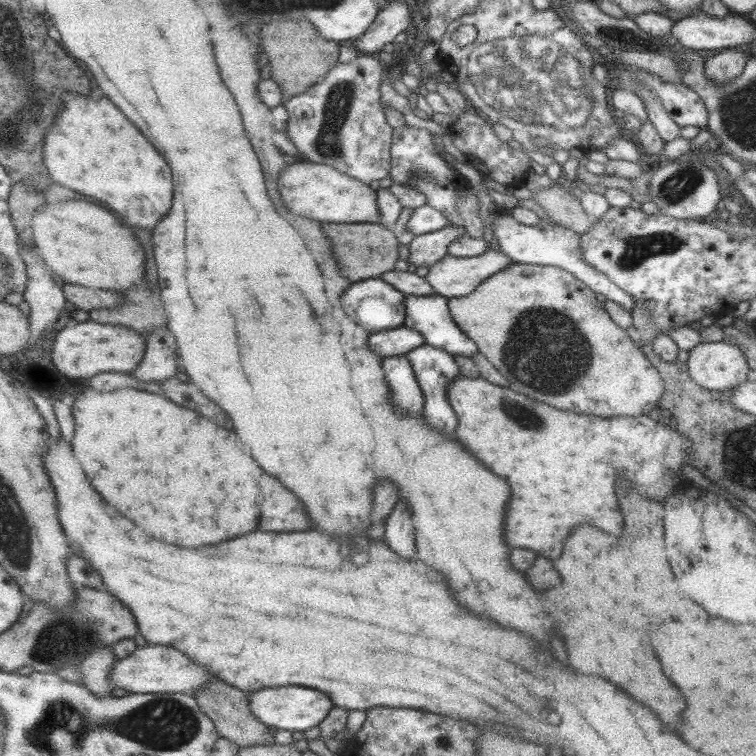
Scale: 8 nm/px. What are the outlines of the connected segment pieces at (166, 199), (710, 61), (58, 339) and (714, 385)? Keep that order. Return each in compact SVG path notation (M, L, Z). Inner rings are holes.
M65 94L63 110L57 114L59 122L53 122L45 133L42 161L52 182L59 182L79 194L91 196L107 208L117 210L119 216L131 226L151 230L157 220L161 220L171 206L171 174L165 160L155 152L155 148L139 134L139 130L107 100L89 98L81 94Z
M734 48L723 49L719 54L705 58L703 68L705 78L709 79L711 83L715 83L715 85L731 83L733 79L741 75L749 55L749 50Z
M77 322L63 326L55 334L50 358L57 372L69 378L89 378L99 372L131 373L142 360L145 337L124 326L101 326L97 322Z
M701 342L688 350L687 374L702 389L730 391L746 380L749 367L737 345Z

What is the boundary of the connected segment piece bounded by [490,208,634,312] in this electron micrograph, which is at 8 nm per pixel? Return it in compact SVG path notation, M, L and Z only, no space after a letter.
M504 208L498 218L491 219L490 227L492 234L498 244L499 251L510 258L513 263L534 264L541 266L556 266L561 270L566 270L577 280L583 282L589 289L597 294L602 300L612 300L619 304L621 308L631 311L634 300L621 288L613 285L613 282L601 273L598 273L589 263L583 260L580 249L580 236L572 230L559 226L549 220L540 219L537 226L525 226L519 224Z

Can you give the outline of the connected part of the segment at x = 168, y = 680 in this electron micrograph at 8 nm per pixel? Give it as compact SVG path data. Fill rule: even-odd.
M148 644L137 647L129 656L116 660L110 668L110 684L129 693L183 693L191 695L201 690L212 676L210 672L191 658L185 656L174 645Z

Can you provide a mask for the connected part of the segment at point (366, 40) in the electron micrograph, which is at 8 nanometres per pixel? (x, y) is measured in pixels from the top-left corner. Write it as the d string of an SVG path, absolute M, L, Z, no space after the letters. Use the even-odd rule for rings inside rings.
M391 2L379 10L365 32L349 44L362 54L378 53L383 45L392 43L398 34L412 28L412 22L411 14L403 2Z

